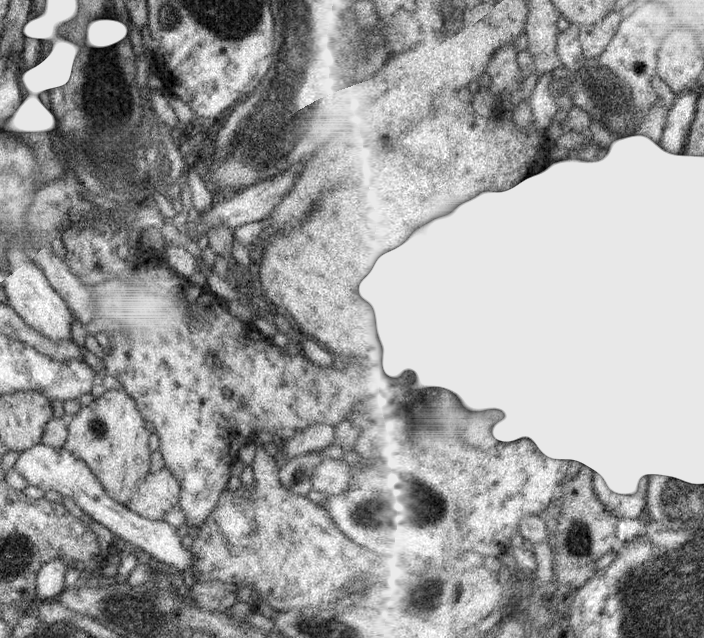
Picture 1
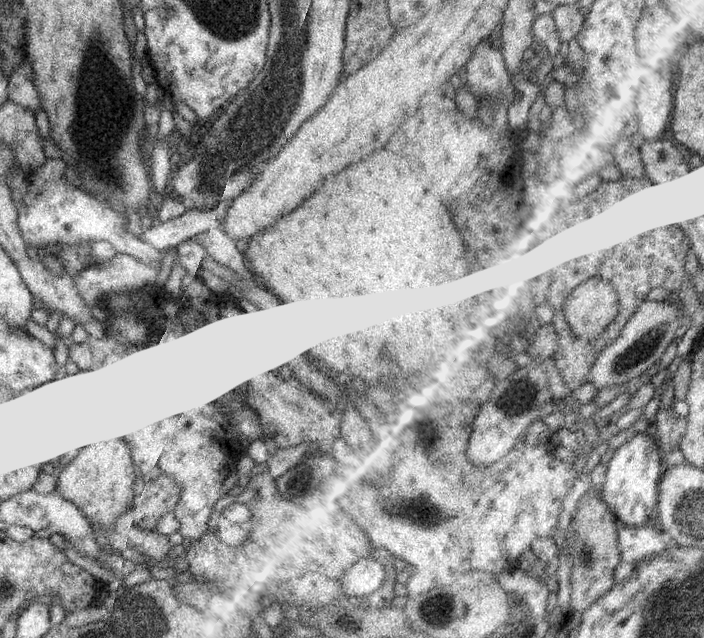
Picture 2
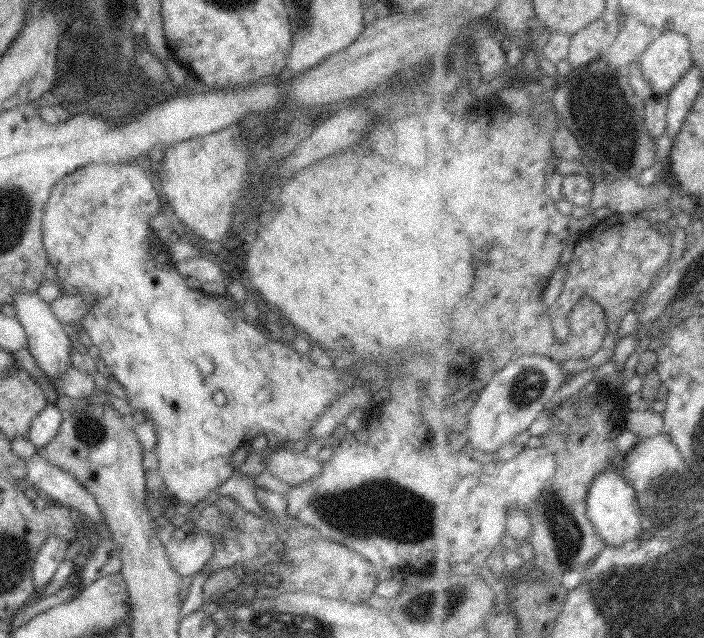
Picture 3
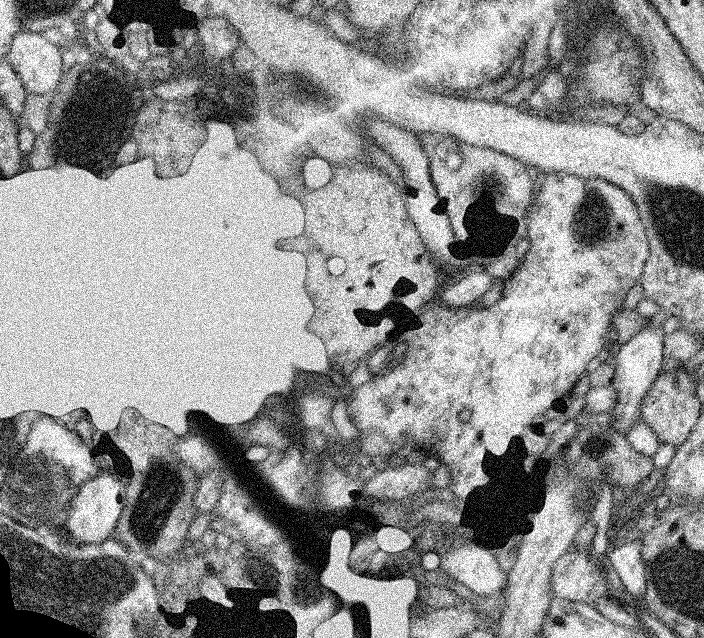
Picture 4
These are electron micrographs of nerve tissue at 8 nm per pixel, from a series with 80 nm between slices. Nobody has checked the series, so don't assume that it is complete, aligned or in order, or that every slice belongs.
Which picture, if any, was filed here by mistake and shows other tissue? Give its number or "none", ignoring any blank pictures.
none

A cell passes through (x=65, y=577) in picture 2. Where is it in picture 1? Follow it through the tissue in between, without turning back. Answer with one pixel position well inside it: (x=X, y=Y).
(x=7, y=537)

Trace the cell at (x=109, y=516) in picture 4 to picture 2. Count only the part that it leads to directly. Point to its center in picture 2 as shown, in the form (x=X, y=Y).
(x=632, y=490)

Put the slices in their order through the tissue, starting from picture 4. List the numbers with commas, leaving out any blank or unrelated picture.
4, 3, 1, 2

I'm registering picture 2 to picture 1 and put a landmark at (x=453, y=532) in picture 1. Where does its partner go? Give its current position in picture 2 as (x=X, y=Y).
(x=462, y=545)

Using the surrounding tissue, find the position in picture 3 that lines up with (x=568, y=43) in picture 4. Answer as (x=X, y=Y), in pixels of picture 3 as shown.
(x=124, y=35)

